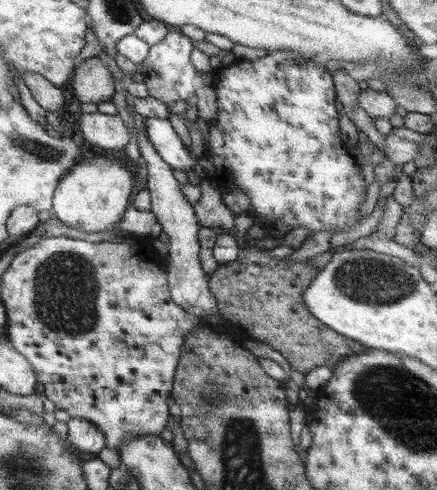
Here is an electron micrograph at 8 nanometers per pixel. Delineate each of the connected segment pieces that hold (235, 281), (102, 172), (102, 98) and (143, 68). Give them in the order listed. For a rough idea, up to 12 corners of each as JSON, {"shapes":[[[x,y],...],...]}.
{"shapes":[[[238,259],[208,274],[238,333],[295,370],[332,369],[367,349],[328,328],[303,294],[306,261]],[[81,161],[55,191],[53,211],[84,232],[117,230],[130,206],[130,170]],[[98,57],[84,59],[72,77],[81,103],[108,102],[116,92]],[[171,29],[138,66],[148,95],[194,100],[204,85],[195,41]]]}

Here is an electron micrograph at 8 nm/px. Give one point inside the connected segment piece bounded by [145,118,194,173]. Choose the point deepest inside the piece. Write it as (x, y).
(169, 146)

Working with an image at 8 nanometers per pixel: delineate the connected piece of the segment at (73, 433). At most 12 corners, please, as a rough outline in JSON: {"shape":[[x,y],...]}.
{"shape":[[83,418],[67,422],[68,440],[78,450],[99,453],[104,431]]}

